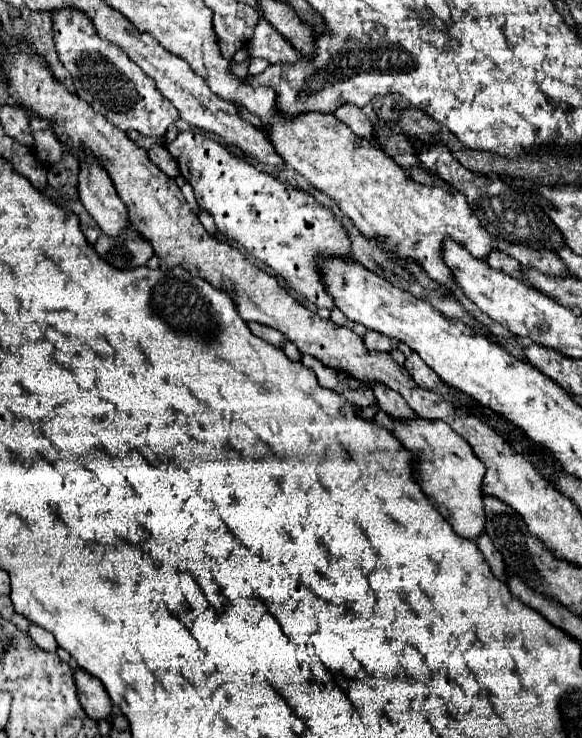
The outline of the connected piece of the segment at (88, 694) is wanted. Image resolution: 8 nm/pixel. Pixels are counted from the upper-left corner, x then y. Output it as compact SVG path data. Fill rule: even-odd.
M78 669L74 673L74 677L76 677L76 687L78 687L78 699L80 699L80 705L84 707L86 715L96 721L108 719L112 715L114 705L106 693L102 681L90 677L82 669Z

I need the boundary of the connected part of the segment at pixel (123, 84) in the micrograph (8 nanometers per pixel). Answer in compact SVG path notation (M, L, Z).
M58 7L50 15L56 53L72 75L76 95L122 131L136 129L144 137L164 137L168 125L178 119L178 111L158 93L154 81L116 43L102 39L90 17L78 7Z

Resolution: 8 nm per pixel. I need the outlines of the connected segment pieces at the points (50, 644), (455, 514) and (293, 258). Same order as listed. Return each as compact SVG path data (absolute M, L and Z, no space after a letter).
M30 625L30 633L28 633L28 635L36 641L36 645L38 645L40 649L44 649L44 651L54 651L54 653L56 653L56 649L58 649L56 639L54 639L48 631L40 629L38 625Z
M420 417L412 421L394 421L394 433L416 457L420 457L416 461L416 479L430 501L438 505L438 511L460 537L478 539L486 525L486 511L482 501L482 479L486 469L478 457L474 457L470 445L446 423L422 421Z
M180 131L166 147L174 155L182 177L194 187L198 205L210 211L220 233L238 241L250 255L264 261L276 275L284 277L296 293L316 307L336 307L334 299L324 289L316 259L352 257L352 247L348 229L328 207L318 203L310 193L256 169L244 157L230 153L206 135Z

